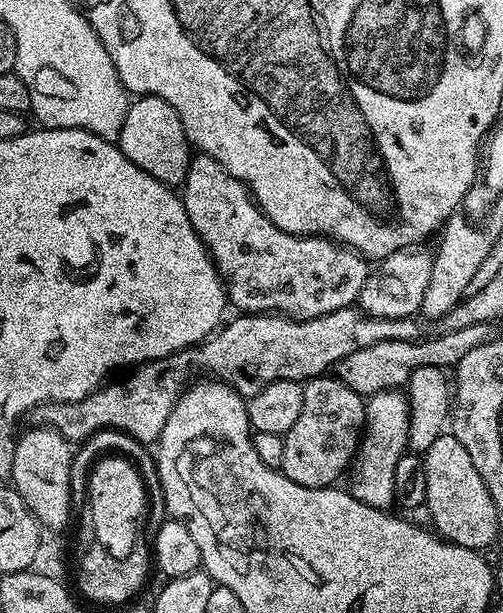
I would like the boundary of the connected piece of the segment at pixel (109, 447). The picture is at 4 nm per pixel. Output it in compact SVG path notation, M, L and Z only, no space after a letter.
M101 429L100 431L96 431L87 441L83 441L77 446L74 461L70 465L71 506L75 510L85 510L87 508L87 490L90 488L90 473L94 469L94 464L97 461L101 461L104 457L123 457L126 461L132 462L146 485L145 524L147 526L151 525L151 527L163 525L168 520L168 514L166 512L166 500L164 499L164 491L160 483L158 463L155 454L147 446L142 445L136 439L132 439L132 435L128 435L124 431L116 431L115 429Z

